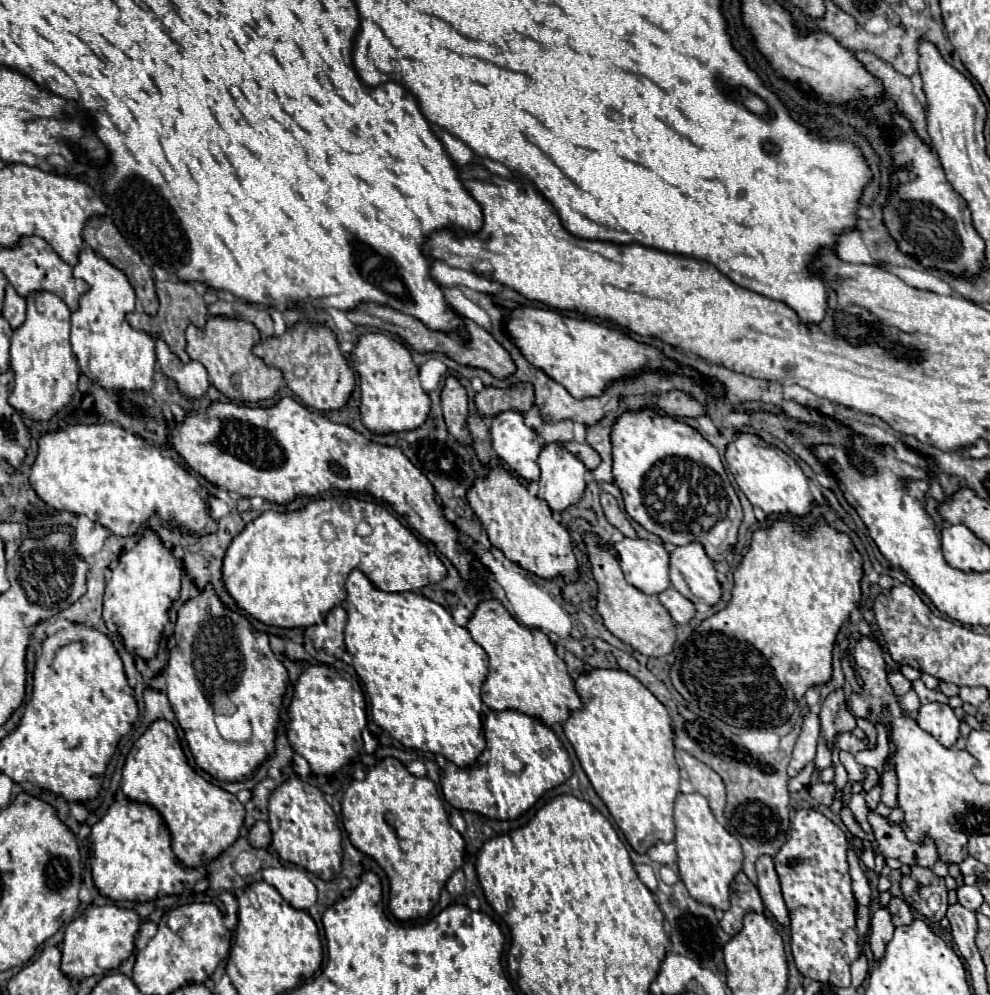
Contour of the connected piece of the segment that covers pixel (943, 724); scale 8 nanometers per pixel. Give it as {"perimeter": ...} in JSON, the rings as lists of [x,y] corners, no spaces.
{"perimeter":[[[939,702],[923,704],[919,708],[917,724],[945,748],[951,748],[955,744],[955,740],[959,738],[961,722],[949,704],[939,704]]]}

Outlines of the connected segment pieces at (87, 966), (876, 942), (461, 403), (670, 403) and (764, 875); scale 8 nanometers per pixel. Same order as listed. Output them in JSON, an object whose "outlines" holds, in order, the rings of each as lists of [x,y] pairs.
{"outlines":[[[[87,906],[85,912],[65,928],[65,940],[61,948],[61,970],[69,978],[87,978],[93,974],[103,976],[105,972],[119,968],[135,950],[135,936],[139,932],[141,918],[135,910],[107,906]]],[[[877,908],[871,916],[871,934],[869,934],[869,944],[871,950],[875,954],[875,960],[881,958],[881,954],[885,952],[885,942],[889,942],[889,938],[893,938],[893,920],[891,920],[891,912],[889,908]]],[[[447,376],[445,380],[445,386],[441,390],[441,406],[449,434],[453,434],[453,438],[459,442],[471,444],[467,430],[467,392],[455,376]]],[[[673,390],[673,392],[667,392],[659,398],[657,406],[669,414],[669,416],[689,416],[689,418],[697,418],[701,414],[707,414],[707,406],[703,402],[697,402],[695,398],[691,398],[689,394],[681,392],[681,390]]],[[[767,854],[759,856],[759,860],[755,862],[755,868],[757,868],[757,876],[759,876],[757,888],[759,888],[759,894],[761,894],[761,898],[763,898],[763,904],[765,904],[765,906],[769,908],[769,912],[777,918],[779,924],[789,926],[789,914],[787,914],[783,896],[781,896],[777,872],[775,872],[775,868],[773,868],[773,858],[767,856]]]]}

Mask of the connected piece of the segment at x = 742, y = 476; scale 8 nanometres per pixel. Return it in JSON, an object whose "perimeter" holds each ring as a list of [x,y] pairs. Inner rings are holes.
{"perimeter":[[[737,434],[737,438],[727,446],[725,458],[741,492],[753,506],[759,506],[765,514],[791,512],[795,516],[803,516],[811,510],[813,496],[807,476],[803,474],[799,464],[777,446],[763,442],[763,438],[759,438],[757,434]]]}

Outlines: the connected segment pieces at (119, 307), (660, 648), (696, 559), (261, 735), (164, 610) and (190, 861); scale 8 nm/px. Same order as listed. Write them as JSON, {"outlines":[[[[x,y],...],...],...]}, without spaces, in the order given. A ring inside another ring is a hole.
{"outlines":[[[[89,246],[79,252],[73,276],[89,284],[89,290],[79,298],[79,308],[71,312],[71,346],[81,372],[105,388],[149,390],[155,370],[155,340],[147,332],[133,330],[125,320],[125,314],[135,310],[135,290],[127,276]]],[[[587,532],[583,534],[583,540],[585,540],[587,556],[591,562],[591,572],[599,588],[597,612],[601,614],[605,628],[611,634],[615,634],[619,640],[629,644],[633,650],[645,656],[653,656],[653,658],[667,656],[675,644],[675,624],[673,624],[673,618],[669,618],[669,612],[665,610],[665,606],[661,606],[657,596],[647,596],[645,592],[625,582],[619,560],[605,546],[601,546],[601,540],[597,534]]],[[[691,542],[687,546],[677,546],[671,552],[671,584],[691,602],[705,602],[717,604],[721,600],[721,584],[717,580],[717,570],[713,560],[705,554],[701,542]]],[[[209,582],[199,596],[187,600],[179,608],[175,624],[175,648],[167,666],[167,696],[185,732],[187,744],[199,768],[217,780],[241,782],[257,770],[257,766],[275,752],[275,726],[279,706],[287,686],[287,670],[269,646],[269,634],[257,632],[251,622],[229,610]]],[[[145,528],[137,546],[123,554],[121,562],[111,574],[111,580],[105,586],[103,620],[111,632],[117,630],[125,642],[125,648],[133,656],[149,660],[157,652],[161,632],[169,622],[169,608],[179,598],[179,588],[181,568],[177,566],[173,552],[163,546],[153,528]]],[[[155,720],[133,744],[123,768],[121,790],[127,798],[159,810],[171,832],[173,852],[185,866],[197,868],[209,864],[239,838],[245,806],[235,794],[207,782],[189,766],[177,730],[167,720]]]]}

